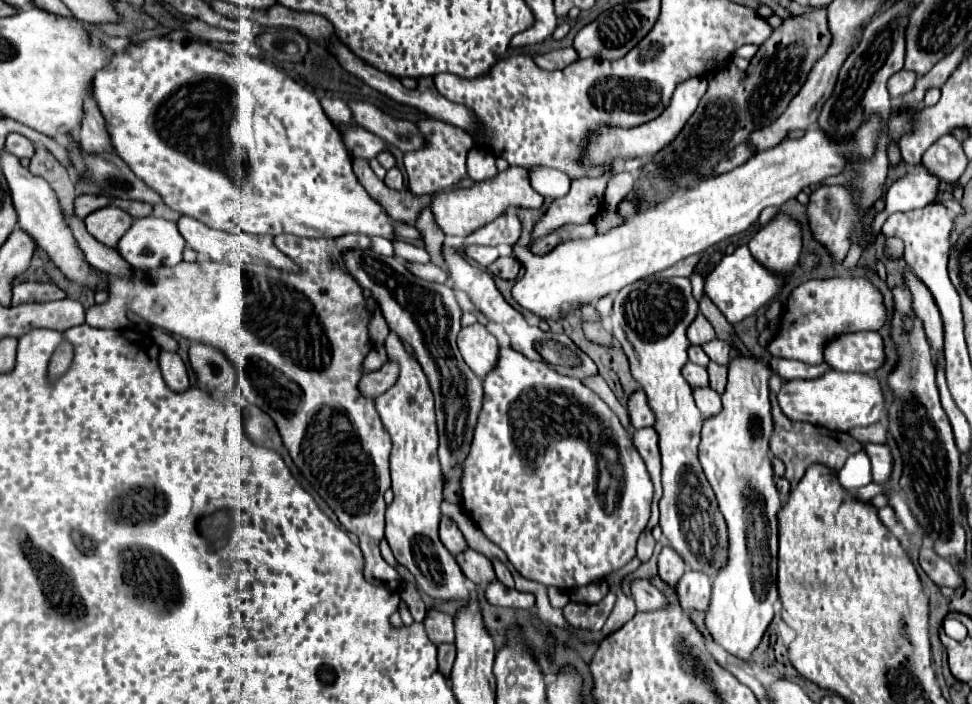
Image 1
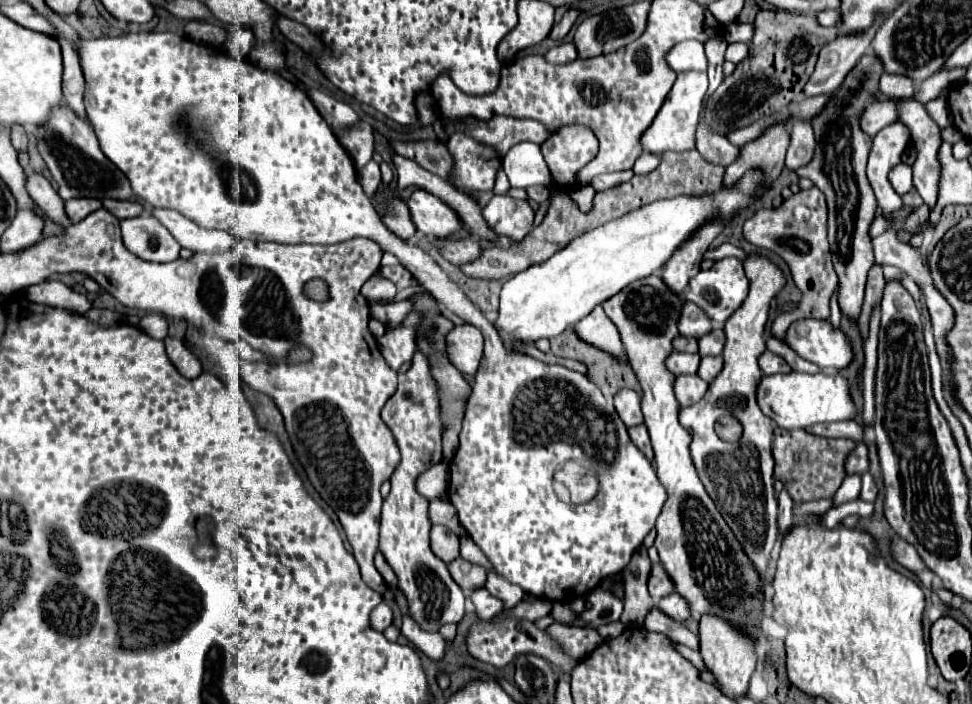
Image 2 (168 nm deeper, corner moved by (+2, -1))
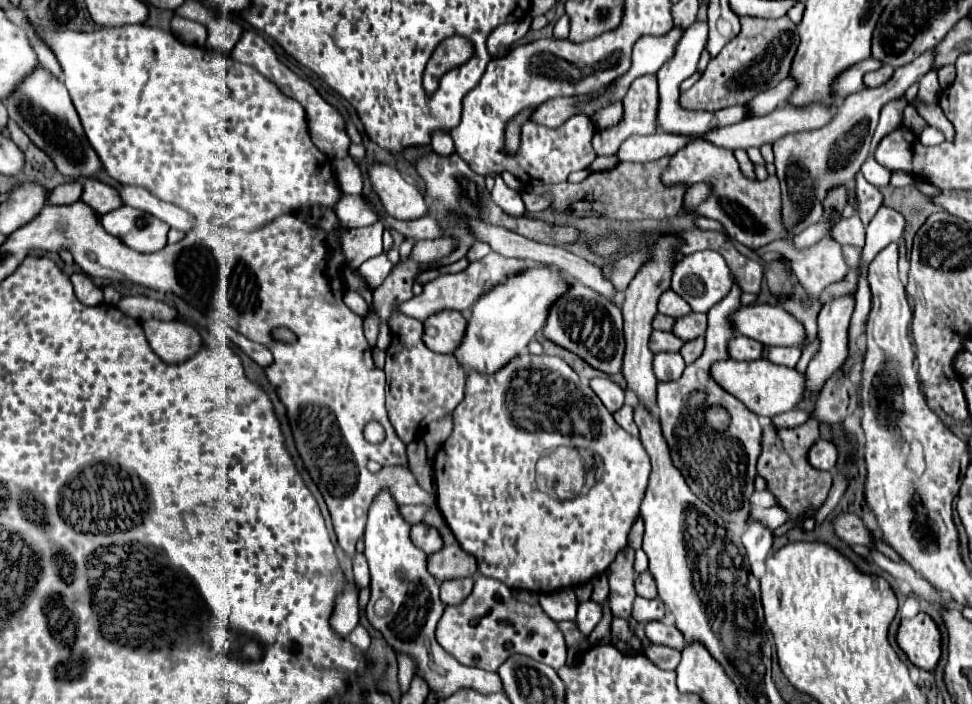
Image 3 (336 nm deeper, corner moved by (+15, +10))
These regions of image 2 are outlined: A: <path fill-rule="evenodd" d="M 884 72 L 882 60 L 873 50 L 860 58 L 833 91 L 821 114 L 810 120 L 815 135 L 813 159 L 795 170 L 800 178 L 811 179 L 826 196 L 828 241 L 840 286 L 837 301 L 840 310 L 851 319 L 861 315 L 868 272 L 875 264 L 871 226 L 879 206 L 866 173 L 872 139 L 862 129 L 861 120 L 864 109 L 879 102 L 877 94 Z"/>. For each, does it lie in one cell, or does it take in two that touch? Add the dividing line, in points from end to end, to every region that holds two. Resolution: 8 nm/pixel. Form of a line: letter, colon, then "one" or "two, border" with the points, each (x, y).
A: one

